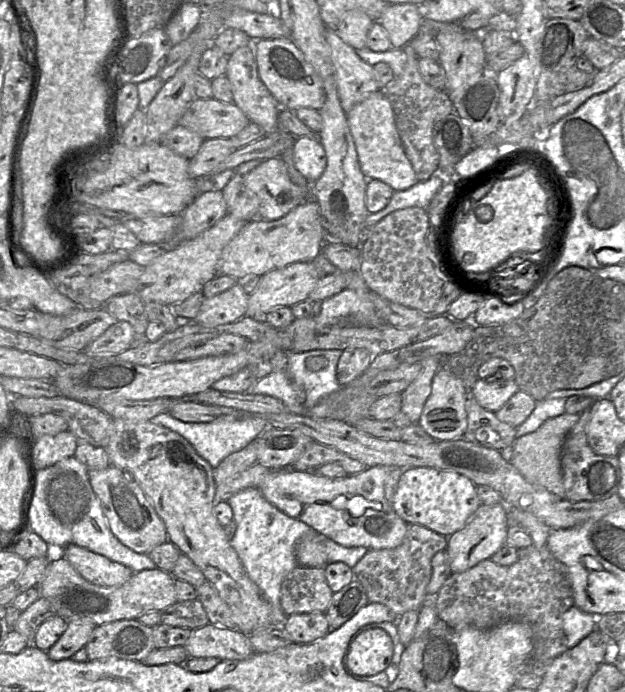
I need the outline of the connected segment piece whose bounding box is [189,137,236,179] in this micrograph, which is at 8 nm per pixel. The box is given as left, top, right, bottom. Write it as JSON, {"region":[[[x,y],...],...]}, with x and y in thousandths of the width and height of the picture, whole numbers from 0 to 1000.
{"region":[[[371,199],[328,201],[315,223],[302,231],[302,250],[310,259],[336,251],[378,214]]]}

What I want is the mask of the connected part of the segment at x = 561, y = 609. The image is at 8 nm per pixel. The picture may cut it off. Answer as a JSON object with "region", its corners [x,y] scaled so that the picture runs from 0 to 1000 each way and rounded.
{"region":[[[853,790],[848,799],[816,818],[778,808],[755,821],[725,828],[698,860],[698,886],[723,910],[742,906],[784,909],[813,897],[838,897],[853,910],[846,971],[864,977],[910,936],[901,910],[901,887],[918,874],[904,818],[877,793]]]}

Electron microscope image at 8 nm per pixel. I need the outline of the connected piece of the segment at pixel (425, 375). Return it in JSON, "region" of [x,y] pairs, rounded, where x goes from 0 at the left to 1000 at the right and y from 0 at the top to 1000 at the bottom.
{"region":[[[683,516],[674,522],[675,533],[666,548],[643,566],[642,595],[650,598],[659,611],[667,611],[675,598],[680,581],[690,569],[691,549],[706,527],[704,516]]]}

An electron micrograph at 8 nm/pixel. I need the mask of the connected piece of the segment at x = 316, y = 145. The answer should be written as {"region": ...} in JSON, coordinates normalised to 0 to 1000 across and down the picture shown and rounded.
{"region":[[[475,198],[469,210],[469,230],[474,244],[502,264],[522,243],[522,221],[507,199]]]}

